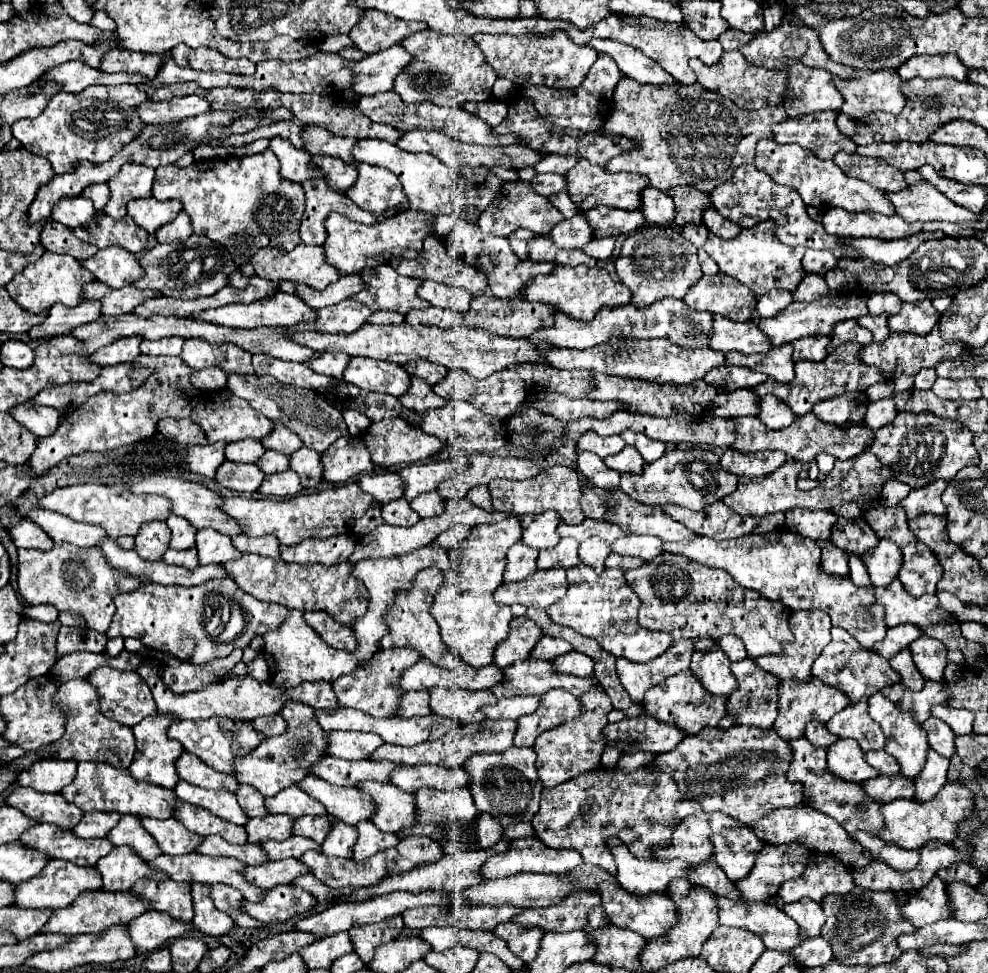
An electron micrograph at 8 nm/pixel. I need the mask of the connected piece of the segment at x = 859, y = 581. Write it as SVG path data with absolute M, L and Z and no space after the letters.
M850 556L850 580L852 580L858 588L868 588L868 586L872 586L870 576L868 576L868 572L866 572L866 568L864 568L864 562L862 562L860 558L856 558L856 556Z

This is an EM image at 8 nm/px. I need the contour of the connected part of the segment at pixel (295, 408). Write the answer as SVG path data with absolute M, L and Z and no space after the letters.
M238 374L228 378L228 388L236 396L250 402L250 406L260 410L266 418L280 422L286 428L294 430L308 448L314 448L318 452L324 452L340 436L348 434L348 426L344 424L342 412L338 408L334 408L332 404L324 402L324 398L318 396L316 392L298 390L296 386L276 382L276 378L272 378L272 376L248 376L248 378L244 378Z

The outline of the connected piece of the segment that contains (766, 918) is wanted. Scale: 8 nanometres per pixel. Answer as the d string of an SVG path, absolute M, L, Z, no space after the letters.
M716 896L716 906L720 912L720 924L754 932L762 938L768 950L788 952L804 940L796 922L788 918L776 904L764 902L756 906L744 906L744 902Z

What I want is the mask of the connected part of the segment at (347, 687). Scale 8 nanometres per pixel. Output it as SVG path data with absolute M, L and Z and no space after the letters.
M380 650L380 654L376 654L376 658L372 658L368 666L362 666L360 670L354 670L350 676L340 676L336 682L332 682L338 706L356 708L376 718L394 716L394 710L402 694L402 690L396 690L396 678L400 678L400 670L406 670L408 666L412 666L412 662L418 660L420 654L416 654L416 650Z

